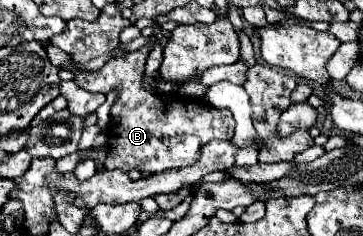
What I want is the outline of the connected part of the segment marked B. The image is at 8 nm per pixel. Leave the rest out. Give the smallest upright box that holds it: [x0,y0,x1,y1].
[47,37,235,173]

